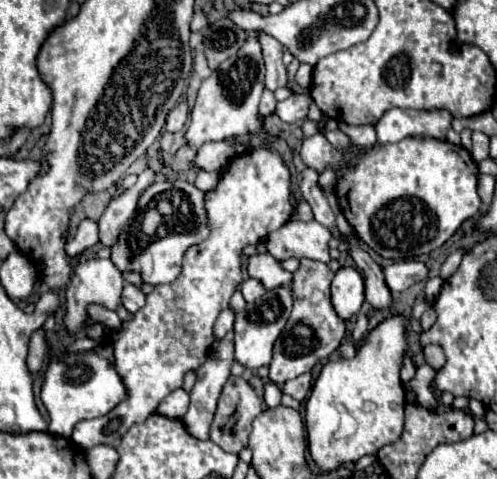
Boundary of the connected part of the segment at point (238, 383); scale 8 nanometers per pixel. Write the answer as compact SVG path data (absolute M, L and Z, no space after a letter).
M231 376L227 380L227 384L223 386L219 404L217 404L217 412L211 424L211 440L221 446L225 452L233 452L239 454L249 440L251 434L251 424L255 420L255 416L259 416L263 412L263 404L259 400L259 396L255 394L255 390L239 376Z

